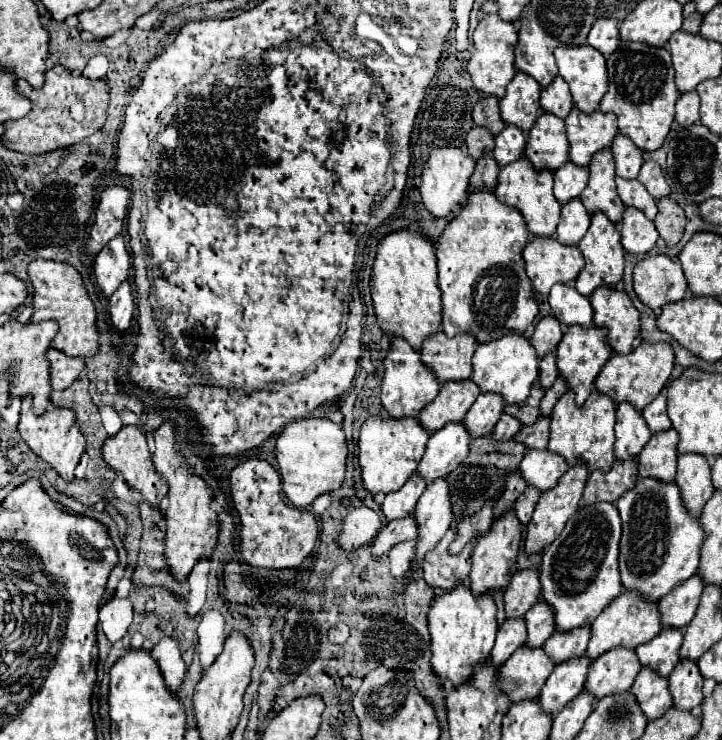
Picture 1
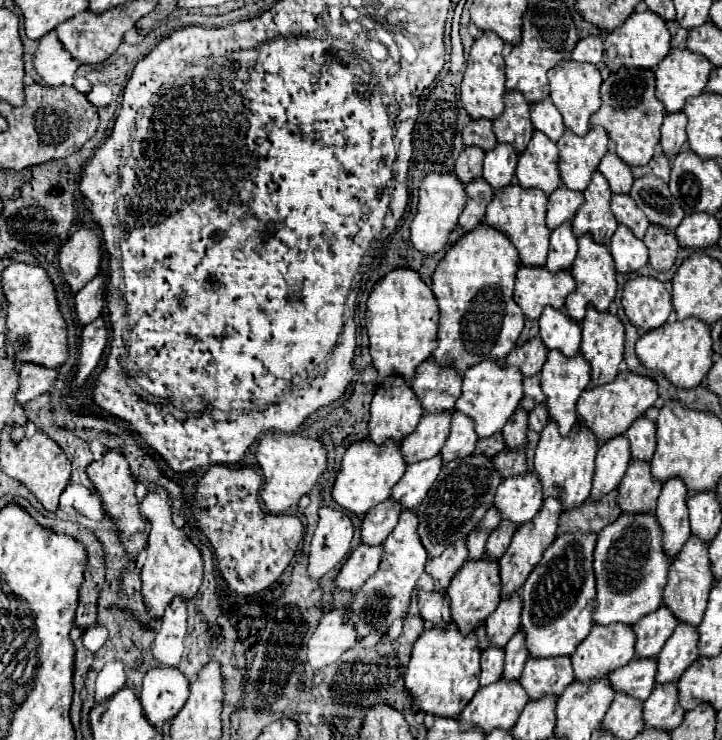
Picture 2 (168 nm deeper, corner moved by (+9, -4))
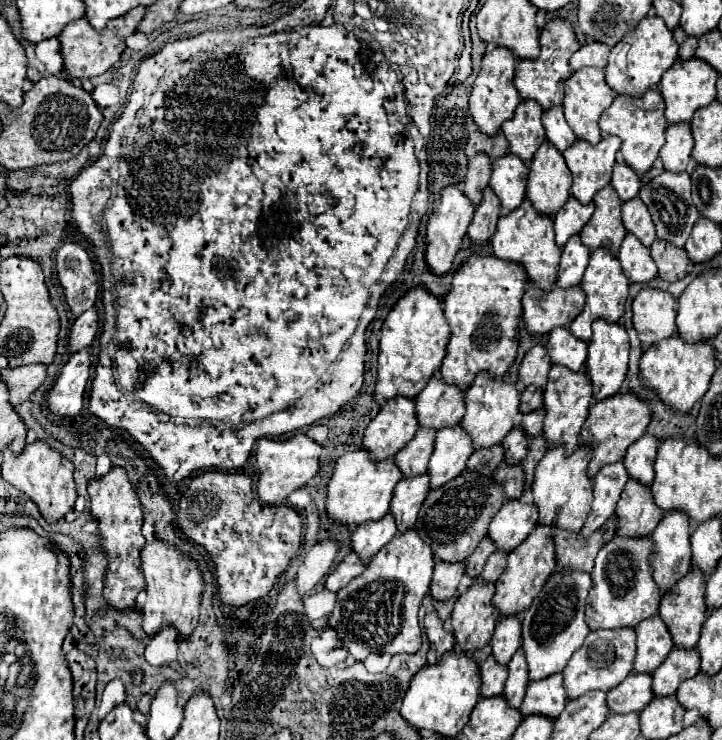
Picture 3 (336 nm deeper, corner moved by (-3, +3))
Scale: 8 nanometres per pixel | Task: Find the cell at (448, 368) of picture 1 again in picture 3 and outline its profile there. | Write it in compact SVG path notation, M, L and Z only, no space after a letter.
M434 375L426 389L416 397L416 415L420 425L442 429L448 425L458 425L464 415L466 391L452 383L446 383L440 375Z

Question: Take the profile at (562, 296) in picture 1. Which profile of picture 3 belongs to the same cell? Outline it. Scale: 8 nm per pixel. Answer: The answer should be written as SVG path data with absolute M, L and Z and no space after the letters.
M568 327L552 329L546 347L552 363L560 363L570 369L582 369L588 357L588 343L574 337Z

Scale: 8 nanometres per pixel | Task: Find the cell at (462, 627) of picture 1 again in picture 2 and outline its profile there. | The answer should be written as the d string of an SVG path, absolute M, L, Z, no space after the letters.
M448 624L444 632L440 628L426 628L414 644L408 670L404 674L406 694L412 698L412 706L418 712L434 714L440 718L458 718L468 700L480 688L480 650L476 634L462 636L454 624Z

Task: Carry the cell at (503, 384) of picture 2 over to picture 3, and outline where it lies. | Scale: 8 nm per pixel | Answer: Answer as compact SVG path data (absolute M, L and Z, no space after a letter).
M490 373L476 375L474 383L466 391L466 415L460 421L460 425L472 437L476 449L502 443L506 433L510 433L512 427L516 425L516 419L520 419L520 401L522 401L522 391L516 387L516 383L498 381Z

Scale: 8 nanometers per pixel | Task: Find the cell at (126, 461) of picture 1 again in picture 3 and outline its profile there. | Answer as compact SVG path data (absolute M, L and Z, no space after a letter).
M114 465L104 477L94 477L88 481L90 511L100 521L102 547L108 553L108 573L104 579L104 597L116 609L134 607L136 595L144 589L144 575L140 573L140 549L146 543L142 537L142 503L128 479L124 467Z

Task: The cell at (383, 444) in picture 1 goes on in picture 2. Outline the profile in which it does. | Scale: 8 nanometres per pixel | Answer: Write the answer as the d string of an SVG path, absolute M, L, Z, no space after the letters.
M362 440L346 450L338 476L332 484L332 500L344 510L354 512L356 516L364 516L376 504L388 500L388 492L392 492L394 484L400 480L404 472L406 472L406 464L404 458L400 456L398 444L386 442L382 446L376 446L368 440Z

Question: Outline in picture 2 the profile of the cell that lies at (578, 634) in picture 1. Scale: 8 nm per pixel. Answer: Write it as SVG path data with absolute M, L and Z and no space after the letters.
M568 656L556 660L528 660L520 676L520 684L528 694L528 700L560 696L572 682L572 664Z

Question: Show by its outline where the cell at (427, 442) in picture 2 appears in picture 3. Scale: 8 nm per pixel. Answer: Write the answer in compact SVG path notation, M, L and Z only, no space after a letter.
M418 429L416 437L396 453L396 465L404 473L404 477L416 477L426 473L428 457L432 455L432 441L436 433L428 433L428 429Z

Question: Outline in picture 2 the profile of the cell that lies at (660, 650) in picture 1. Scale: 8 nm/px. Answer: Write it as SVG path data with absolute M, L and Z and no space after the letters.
M630 660L624 668L612 672L610 686L614 692L646 700L656 684L656 660Z

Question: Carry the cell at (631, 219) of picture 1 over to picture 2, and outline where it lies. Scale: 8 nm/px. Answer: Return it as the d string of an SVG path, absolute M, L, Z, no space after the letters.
M622 224L614 232L610 240L610 254L616 264L616 272L638 272L644 264L648 264L648 252L644 248L644 242Z

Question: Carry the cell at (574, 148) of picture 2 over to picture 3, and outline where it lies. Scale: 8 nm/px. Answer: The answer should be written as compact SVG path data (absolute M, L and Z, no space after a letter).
M604 137L598 145L576 141L564 151L564 159L572 171L572 195L580 203L590 203L594 193L610 183L612 165L620 149L618 137Z

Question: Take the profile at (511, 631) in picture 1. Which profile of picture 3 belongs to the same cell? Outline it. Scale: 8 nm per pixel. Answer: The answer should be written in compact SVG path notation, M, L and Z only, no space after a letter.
M492 655L480 665L482 673L482 697L500 695L504 691L504 681L508 679L508 667L500 665Z

